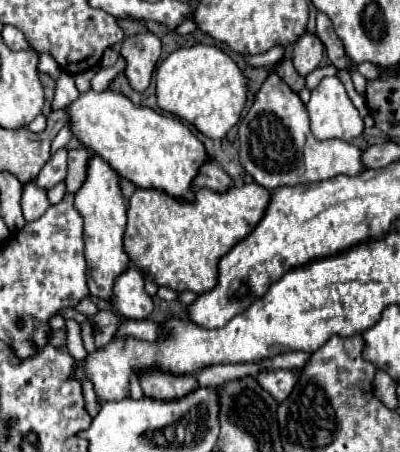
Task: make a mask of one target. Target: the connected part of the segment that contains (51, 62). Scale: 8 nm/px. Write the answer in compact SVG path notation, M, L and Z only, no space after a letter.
M41 55L39 57L39 71L41 73L45 73L45 75L49 75L51 79L59 79L59 75L61 75L61 67L55 63L55 59L51 59L51 55Z

